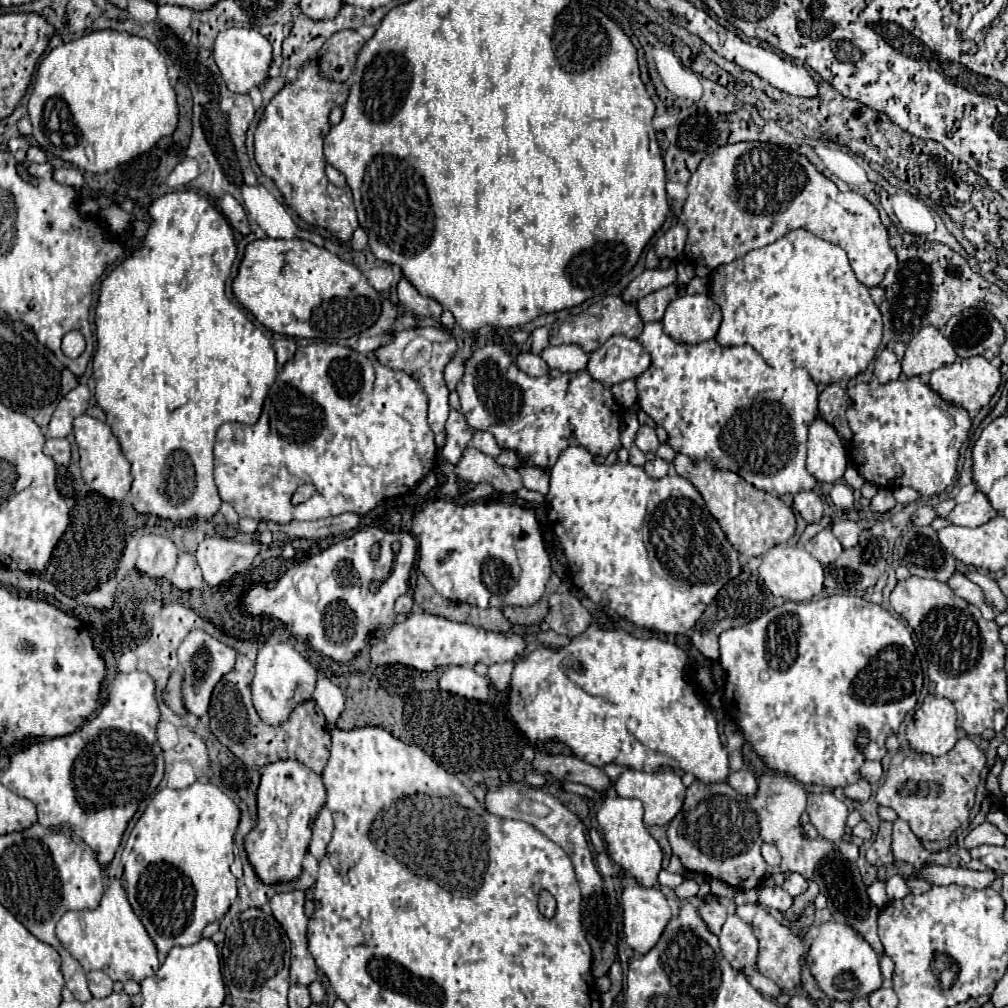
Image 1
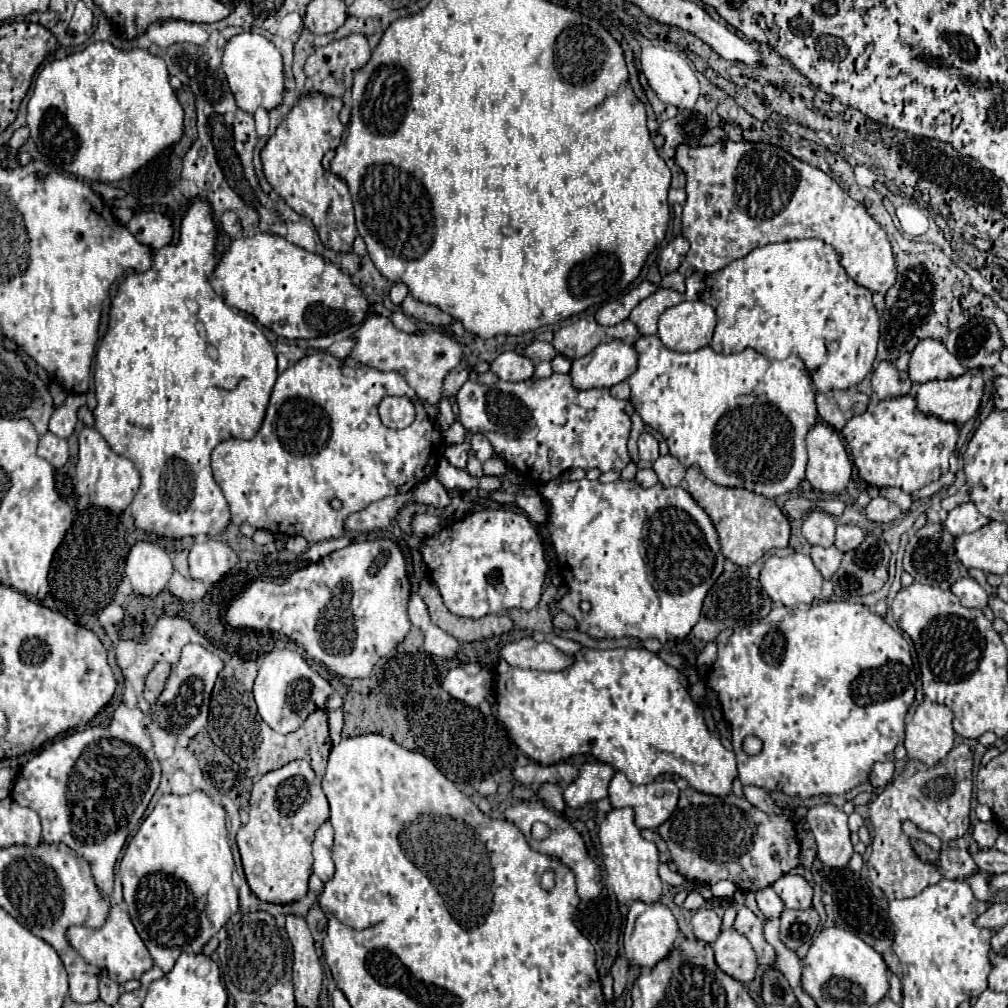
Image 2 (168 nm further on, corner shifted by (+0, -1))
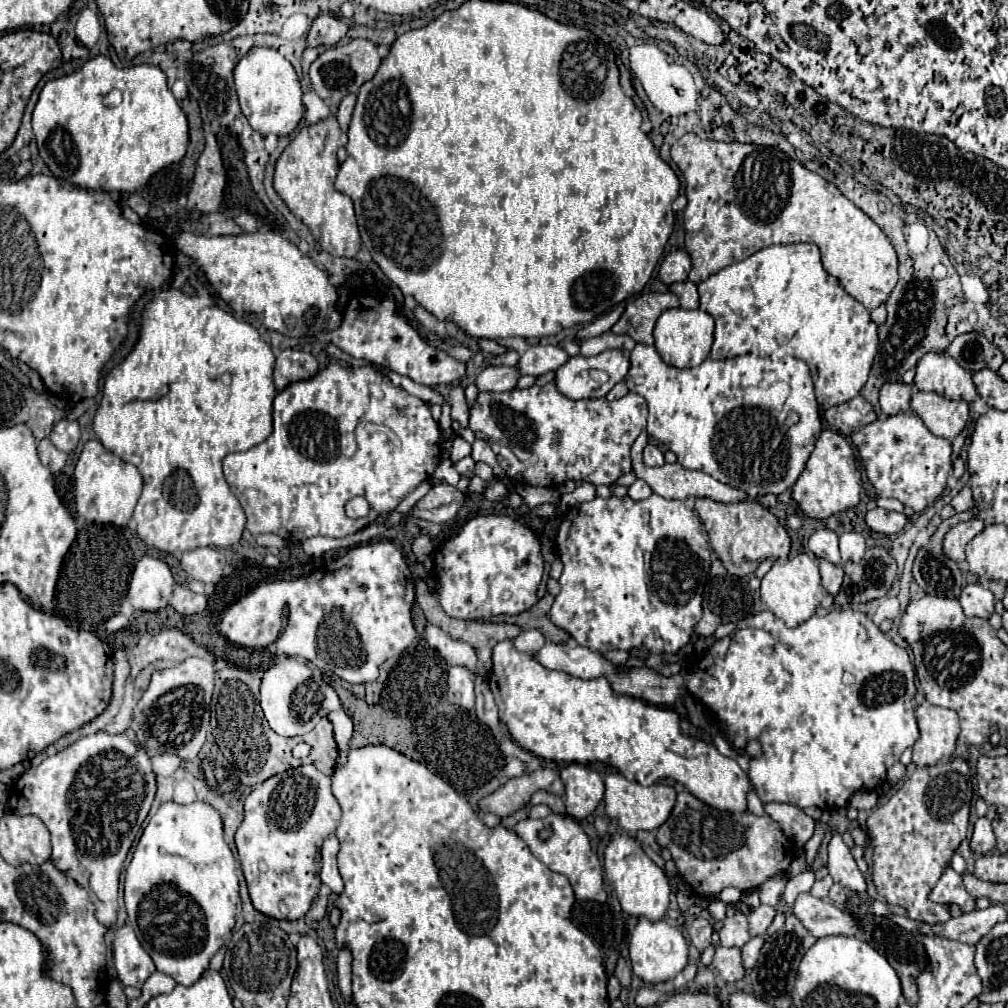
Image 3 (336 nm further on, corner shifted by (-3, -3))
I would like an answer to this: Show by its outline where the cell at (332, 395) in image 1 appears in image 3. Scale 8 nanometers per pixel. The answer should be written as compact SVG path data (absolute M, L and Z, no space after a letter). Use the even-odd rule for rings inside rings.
M329 363L315 377L309 377L305 381L289 383L283 391L277 393L275 403L273 403L273 433L261 445L255 445L251 449L239 451L239 453L229 453L223 459L223 473L225 473L227 485L231 487L231 493L237 497L237 501L241 503L241 507L247 515L247 525L245 527L251 531L251 535L275 533L275 535L279 535L287 541L295 541L295 537L297 539L307 539L307 537L313 537L313 535L325 535L325 537L335 537L337 539L337 537L347 537L347 535L353 535L353 533L365 529L375 517L395 509L421 481L431 479L431 475L433 475L433 471L439 463L439 453L441 453L441 431L439 431L439 425L431 419L431 411L429 411L429 405L425 401L421 401L419 397L413 397L405 389L393 385L387 375L375 371L369 365L365 365L365 367L341 367L339 363ZM355 495L361 495L369 501L371 511L369 511L367 517L349 519L345 515L343 507Z

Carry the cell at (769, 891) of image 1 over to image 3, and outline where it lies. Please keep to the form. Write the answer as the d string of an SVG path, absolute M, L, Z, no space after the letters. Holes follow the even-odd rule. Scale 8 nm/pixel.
M759 905L755 911L749 913L749 929L751 929L751 935L761 935L769 929L773 917L775 917L775 907L771 905Z

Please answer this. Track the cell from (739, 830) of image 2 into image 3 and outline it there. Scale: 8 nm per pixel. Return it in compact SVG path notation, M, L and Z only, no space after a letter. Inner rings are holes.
M689 791L677 795L677 803L669 815L669 819L657 829L657 843L667 847L673 855L680 877L689 883L692 891L701 897L717 897L723 887L737 887L739 891L753 891L761 887L767 879L785 873L793 861L793 843L783 835L777 821L767 815L753 815L749 811L743 813L729 813L709 807L707 803L699 801Z

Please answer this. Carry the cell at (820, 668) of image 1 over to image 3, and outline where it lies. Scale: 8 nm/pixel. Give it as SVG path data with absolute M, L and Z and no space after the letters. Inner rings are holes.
M851 607L833 609L823 617L813 615L805 623L797 625L797 629L789 629L771 613L763 613L763 617L767 617L769 623L779 623L779 631L775 633L773 627L739 629L735 635L715 643L693 671L681 671L675 677L663 677L647 667L619 673L619 669L603 659L601 653L581 645L571 649L565 643L545 643L537 653L533 653L533 657L543 667L563 671L573 677L595 679L605 675L615 691L641 697L649 703L671 705L681 715L685 713L681 695L687 689L727 723L727 739L735 749L743 751L749 739L759 739L763 743L763 755L759 759L751 759L749 765L751 785L763 803L791 803L799 809L845 807L857 791L871 791L885 781L887 769L897 763L901 753L907 747L913 747L919 737L911 703L915 697L915 671L909 653L883 633L863 611L853 611Z

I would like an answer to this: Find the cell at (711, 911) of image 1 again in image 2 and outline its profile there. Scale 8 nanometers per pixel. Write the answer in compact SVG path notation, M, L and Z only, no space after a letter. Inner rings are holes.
M698 909L692 917L692 931L704 943L714 943L720 933L720 917L712 909Z

